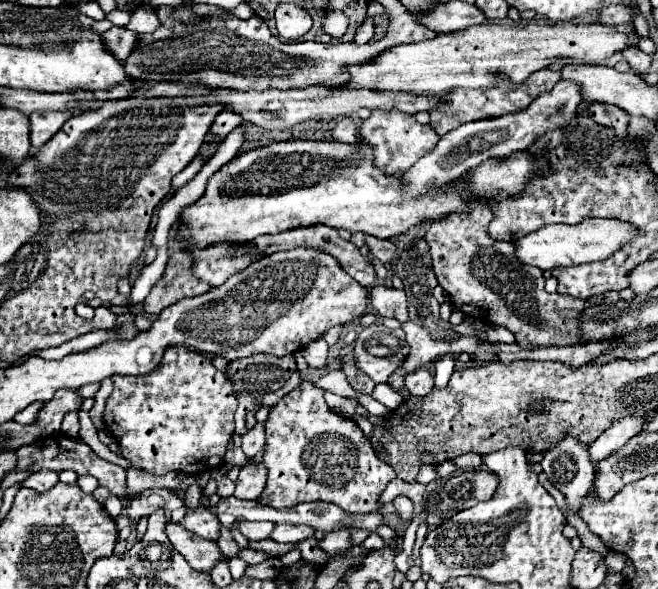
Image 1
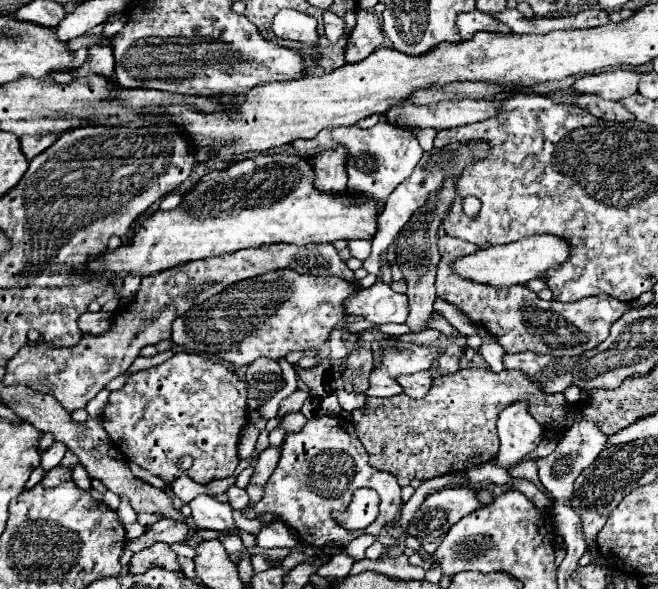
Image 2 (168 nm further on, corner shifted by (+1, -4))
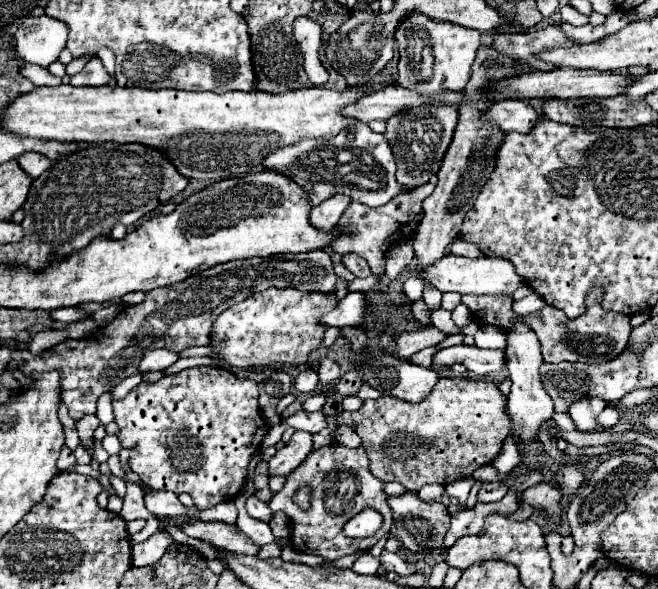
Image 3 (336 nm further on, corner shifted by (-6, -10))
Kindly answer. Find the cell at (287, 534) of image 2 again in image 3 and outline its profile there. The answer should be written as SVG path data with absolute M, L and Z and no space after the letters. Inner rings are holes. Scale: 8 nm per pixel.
M255 454L250 463L248 479L244 487L244 492L234 500L235 506L238 506L238 520L236 520L236 526L240 528L240 532L244 532L244 534L246 534L254 544L258 544L258 546L264 546L264 544L270 544L270 542L278 542L278 544L286 546L286 544L288 544L286 538L284 538L284 540L274 538L274 534L272 534L272 530L270 530L270 526L268 526L266 522L254 520L254 518L248 516L248 512L246 512L246 500L250 494L254 494L256 491L253 477L256 465L259 461L261 461L260 454Z

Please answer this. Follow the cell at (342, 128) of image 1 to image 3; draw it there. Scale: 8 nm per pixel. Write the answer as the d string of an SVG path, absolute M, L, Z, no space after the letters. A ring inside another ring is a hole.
M338 194L338 196L332 196L330 200L322 202L320 206L312 208L312 212L310 212L312 226L316 230L326 230L326 232L334 230L336 224L338 224L338 220L340 220L340 216L348 208L348 204L350 204L350 198Z

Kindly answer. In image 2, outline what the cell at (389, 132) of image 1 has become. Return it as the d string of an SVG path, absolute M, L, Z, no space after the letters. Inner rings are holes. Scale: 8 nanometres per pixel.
M385 120L377 122L373 128L367 128L367 130L363 130L359 126L321 130L313 140L295 140L293 146L299 150L299 156L309 158L309 156L321 154L327 148L335 148L339 142L349 148L347 190L359 192L365 196L375 196L377 200L385 200L397 188L397 184L401 184L405 178L409 178L409 174L413 172L415 164L419 162L419 158L423 154L423 148L419 146L417 136L411 130L389 124Z

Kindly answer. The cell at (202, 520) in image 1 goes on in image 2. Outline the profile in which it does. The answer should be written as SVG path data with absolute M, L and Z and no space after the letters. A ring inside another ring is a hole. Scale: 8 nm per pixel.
M163 518L159 522L155 522L153 526L149 526L145 530L143 536L135 538L129 542L129 550L131 552L139 552L155 542L165 542L165 544L173 544L173 542L189 542L189 526L185 522L173 522L171 518Z

